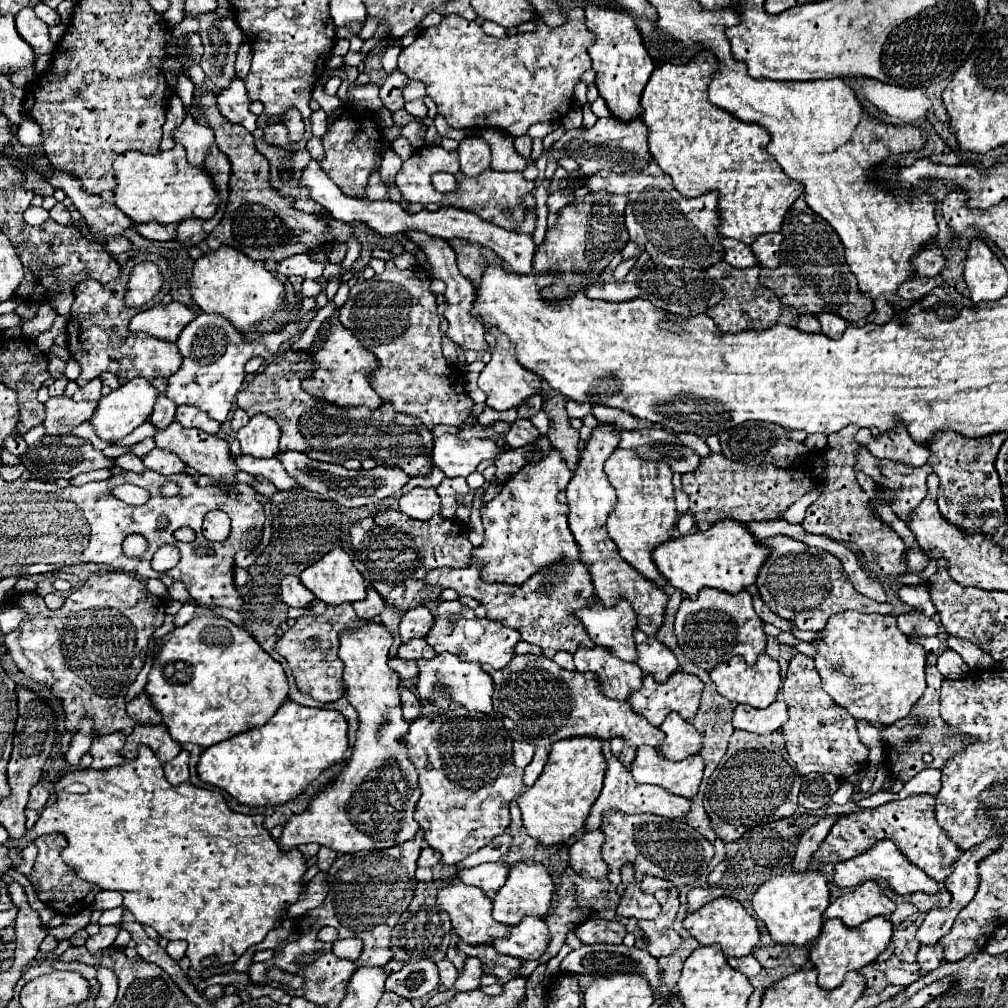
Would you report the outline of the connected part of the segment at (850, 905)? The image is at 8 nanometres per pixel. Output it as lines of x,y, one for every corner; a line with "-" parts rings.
868,880
856,890
838,896
824,912
824,920
840,918
846,926
860,926
868,918
888,916
894,912
894,902
884,894
882,886
874,880

